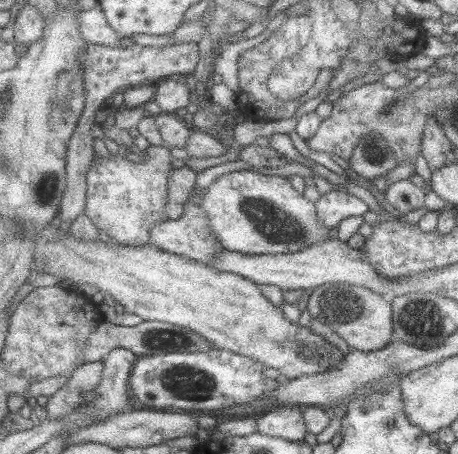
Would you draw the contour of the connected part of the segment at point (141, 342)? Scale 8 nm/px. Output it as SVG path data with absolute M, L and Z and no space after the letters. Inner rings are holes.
M103 321L96 332L90 336L88 346L84 350L86 362L104 360L113 350L125 348L138 356L153 354L169 354L170 352L207 352L214 346L192 328L174 325L163 321L145 321L135 326L120 326Z

